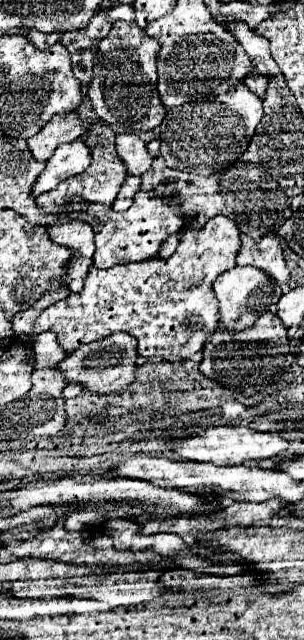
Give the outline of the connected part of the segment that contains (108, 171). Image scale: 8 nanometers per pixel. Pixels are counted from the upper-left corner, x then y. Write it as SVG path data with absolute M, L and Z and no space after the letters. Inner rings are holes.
M92 124L88 128L88 134L86 134L86 144L92 150L92 158L94 158L92 164L90 164L90 168L84 170L78 176L72 176L72 178L64 180L62 184L56 186L56 190L40 194L40 198L38 198L40 208L48 210L48 212L60 212L66 206L68 198L74 198L74 196L84 196L84 198L88 198L88 202L98 202L98 204L112 206L112 202L116 200L116 196L118 196L124 180L128 178L128 170L126 170L124 162L116 154L114 136L116 134L112 132L110 126L106 126L106 124Z

